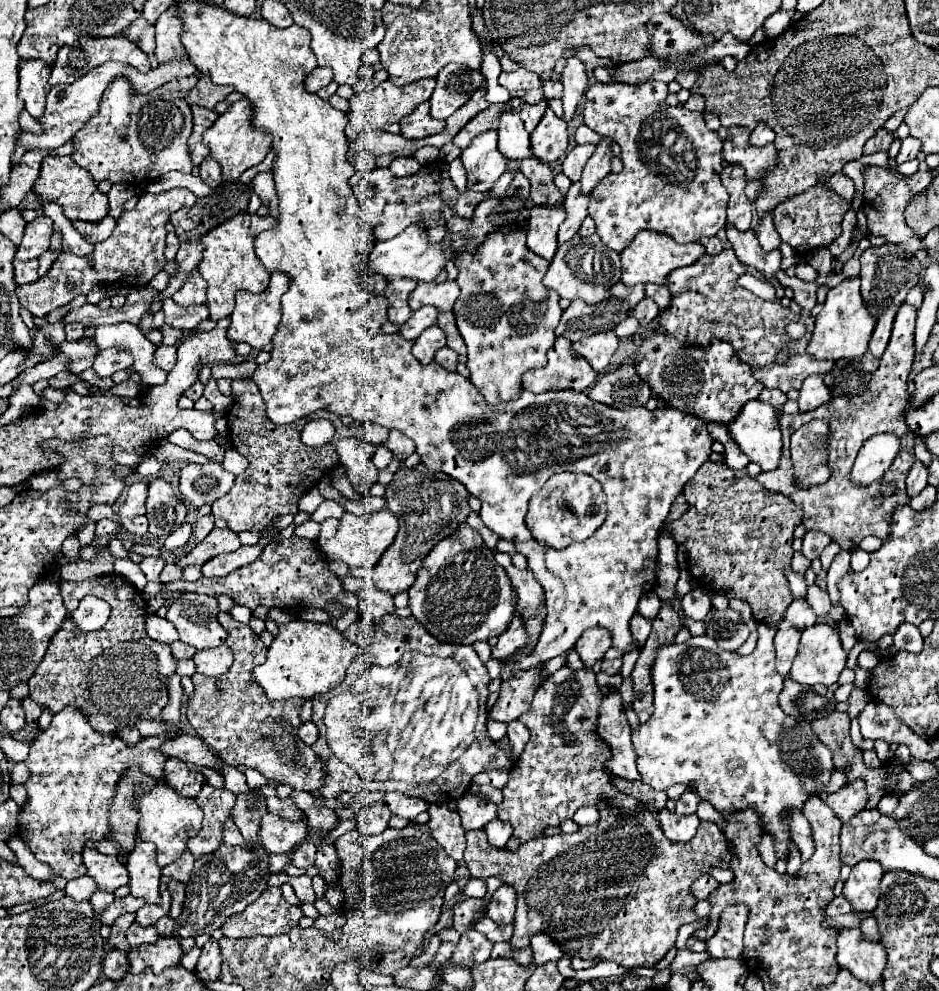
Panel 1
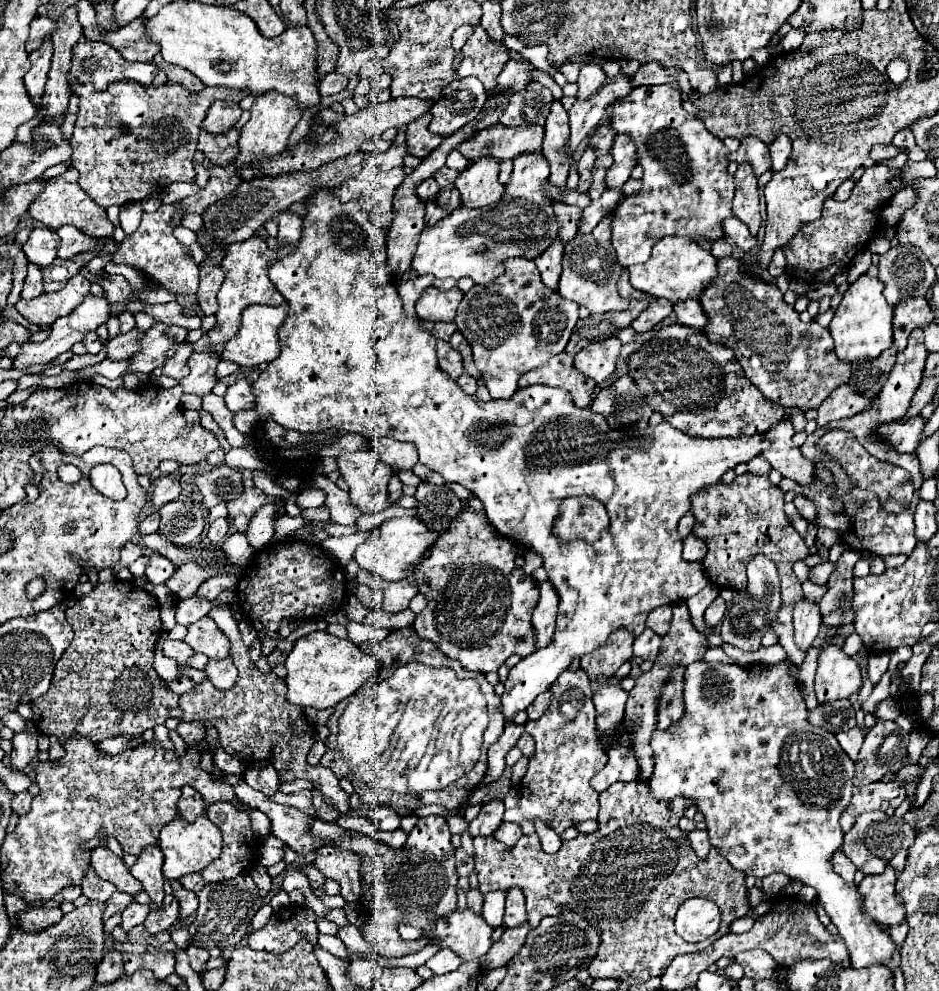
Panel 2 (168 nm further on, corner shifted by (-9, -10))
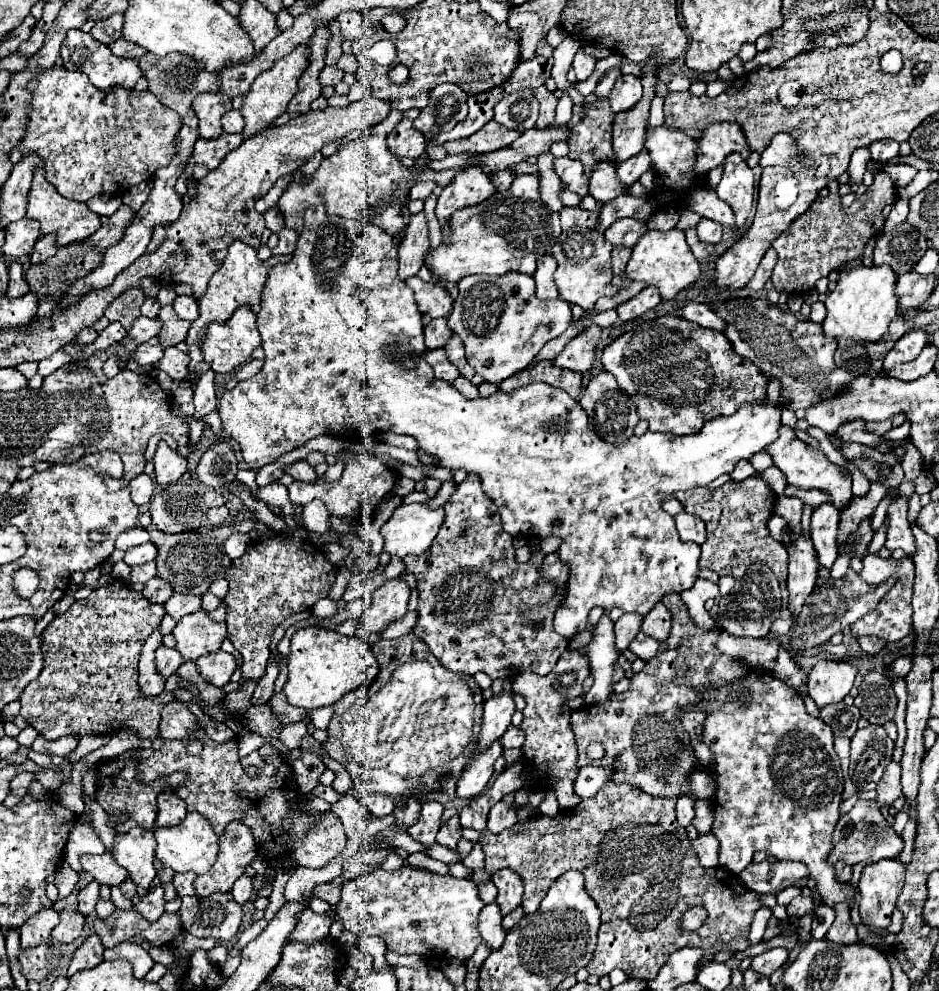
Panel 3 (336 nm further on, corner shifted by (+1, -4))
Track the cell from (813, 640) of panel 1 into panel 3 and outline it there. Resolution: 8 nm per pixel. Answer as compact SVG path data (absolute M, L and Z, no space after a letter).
M818 661L808 673L808 695L818 707L840 703L852 689L856 669L848 661Z

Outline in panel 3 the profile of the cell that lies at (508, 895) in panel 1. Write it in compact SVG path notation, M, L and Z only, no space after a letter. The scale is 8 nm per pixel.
M502 869L492 875L492 883L498 887L498 907L502 915L508 915L522 903L524 895L524 881L522 877L512 869Z

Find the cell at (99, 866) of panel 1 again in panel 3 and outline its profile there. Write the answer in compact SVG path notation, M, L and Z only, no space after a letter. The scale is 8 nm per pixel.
M110 851L102 855L82 855L80 863L84 871L88 871L98 883L104 883L104 885L120 885L128 877L126 869L116 865Z

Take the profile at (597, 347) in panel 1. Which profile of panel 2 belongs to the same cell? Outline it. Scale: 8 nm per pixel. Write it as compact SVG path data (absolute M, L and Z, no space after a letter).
M616 337L592 343L574 355L574 365L596 383L604 383L616 369L616 359L620 355L620 349L622 343Z

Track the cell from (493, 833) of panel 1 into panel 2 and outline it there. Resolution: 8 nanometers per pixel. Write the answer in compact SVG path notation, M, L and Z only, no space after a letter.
M502 823L502 825L498 827L498 831L494 833L494 837L496 837L500 843L512 847L512 845L516 845L518 839L522 837L522 829L520 829L520 825L514 825L514 823Z

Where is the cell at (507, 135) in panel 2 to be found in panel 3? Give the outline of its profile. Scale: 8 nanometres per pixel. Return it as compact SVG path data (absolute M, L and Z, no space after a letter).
M490 121L486 127L482 127L478 133L474 133L468 139L462 141L450 141L444 145L448 155L460 155L460 153L490 153L494 149L502 149L510 143L514 143L520 137L518 131L500 127L496 121Z

